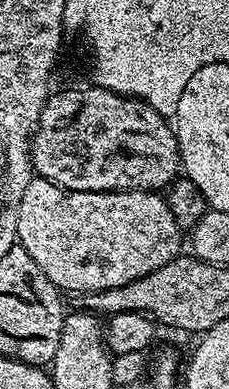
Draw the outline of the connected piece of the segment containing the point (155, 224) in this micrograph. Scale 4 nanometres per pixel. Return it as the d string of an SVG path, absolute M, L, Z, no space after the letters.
M34 176L28 188L24 188L24 200L20 200L18 242L40 264L40 272L62 292L120 288L120 284L148 276L148 272L156 272L168 260L179 257L178 237L180 231L167 199L153 190L80 192L65 190L46 178Z

